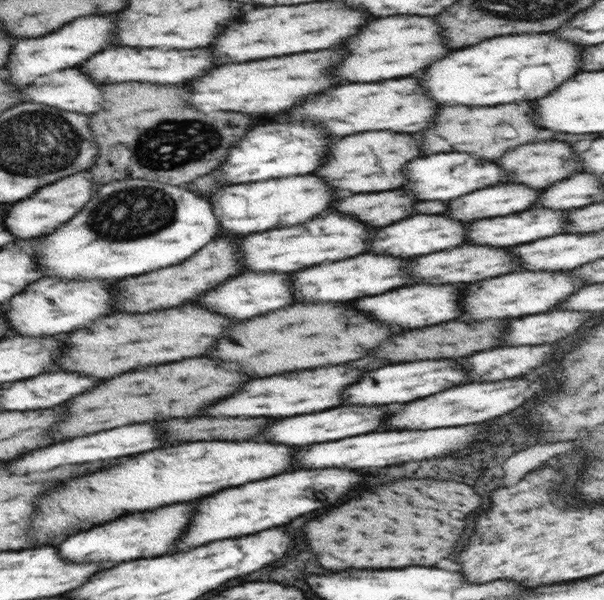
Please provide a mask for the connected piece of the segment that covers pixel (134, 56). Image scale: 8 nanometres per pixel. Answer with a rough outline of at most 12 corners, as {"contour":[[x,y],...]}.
{"contour":[[207,49],[101,51],[95,83],[183,83],[215,67]]}

